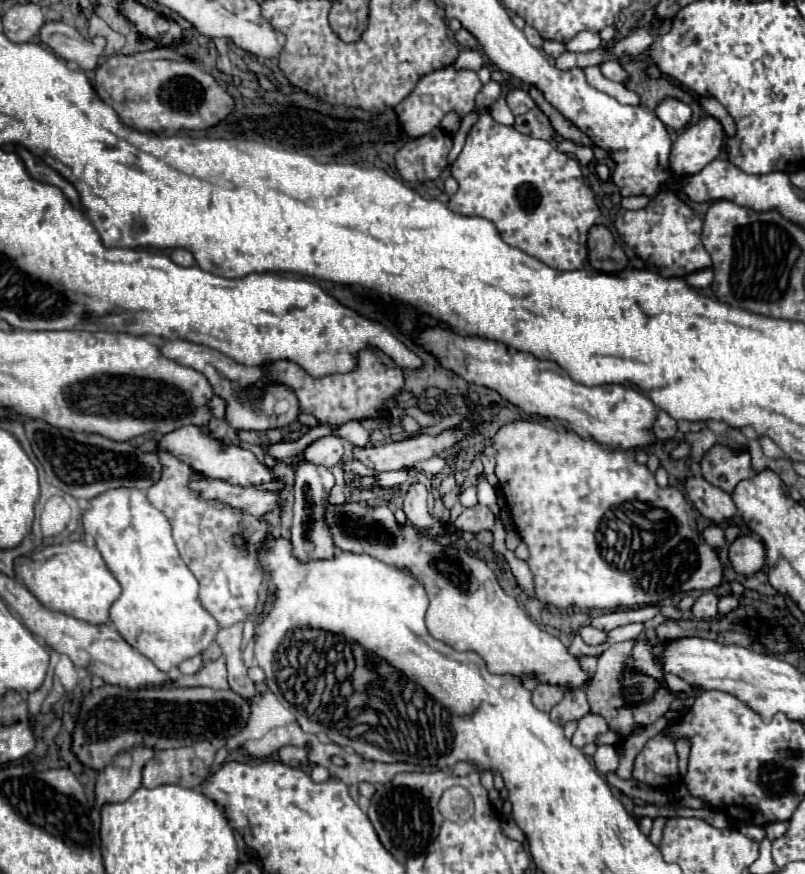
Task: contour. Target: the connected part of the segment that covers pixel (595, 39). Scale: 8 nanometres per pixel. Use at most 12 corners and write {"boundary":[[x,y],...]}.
{"boundary":[[581,32],[569,42],[569,52],[591,52],[601,46],[595,32]]}

